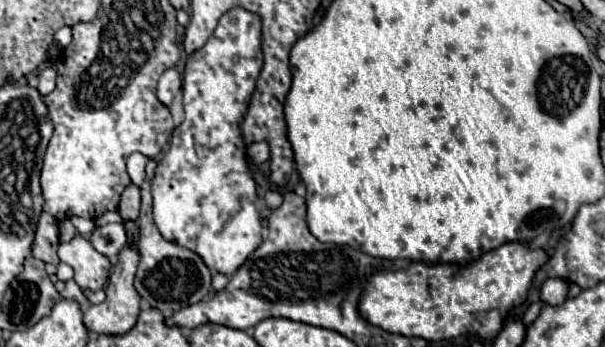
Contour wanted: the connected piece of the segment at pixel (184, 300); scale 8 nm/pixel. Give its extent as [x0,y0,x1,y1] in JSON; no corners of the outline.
[134,161,210,313]

